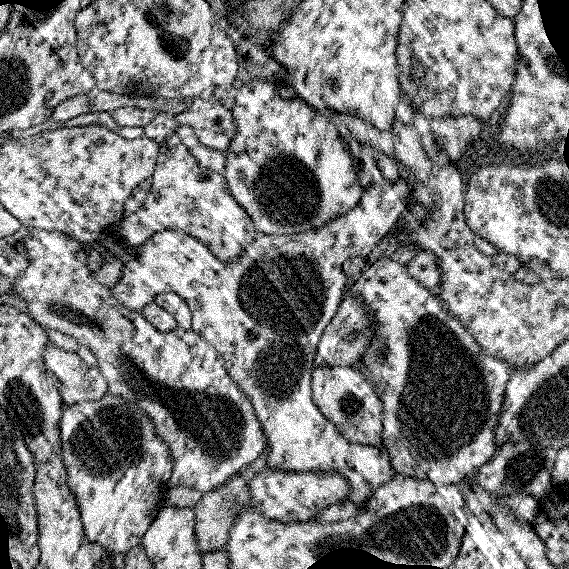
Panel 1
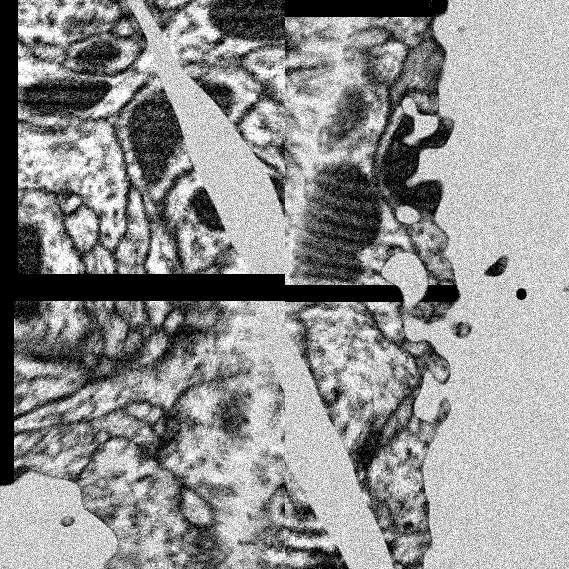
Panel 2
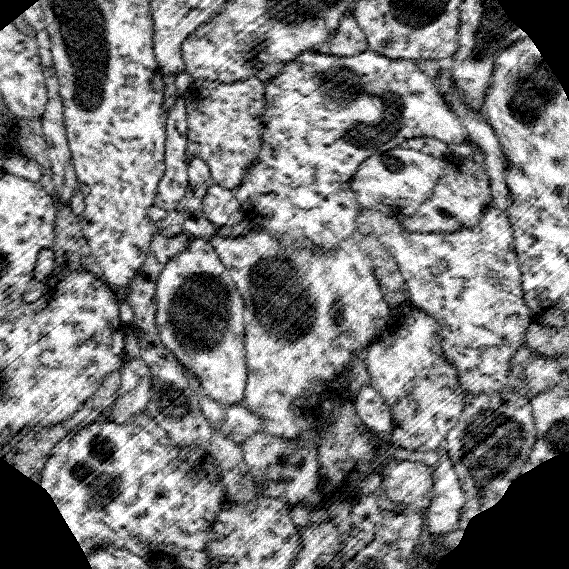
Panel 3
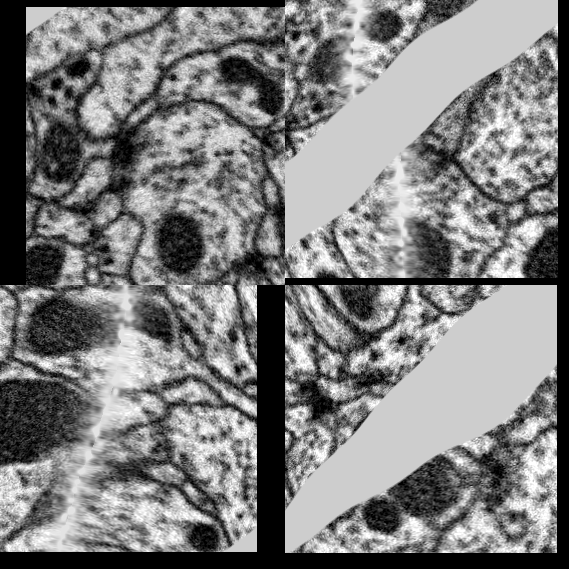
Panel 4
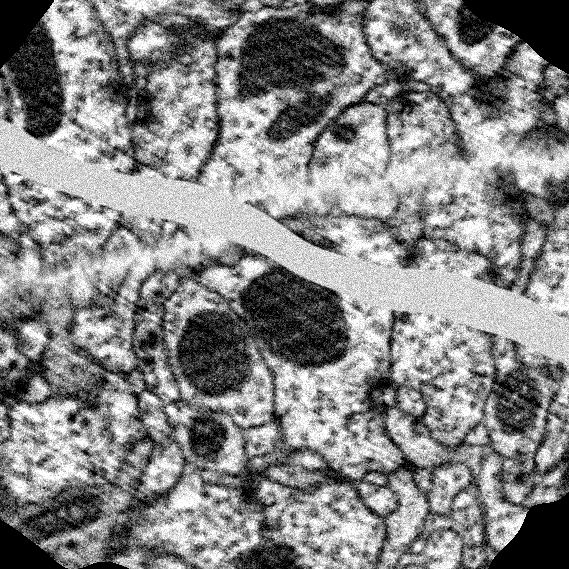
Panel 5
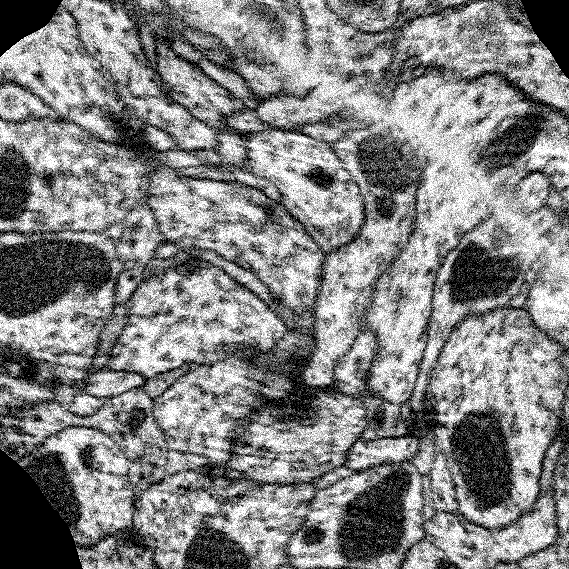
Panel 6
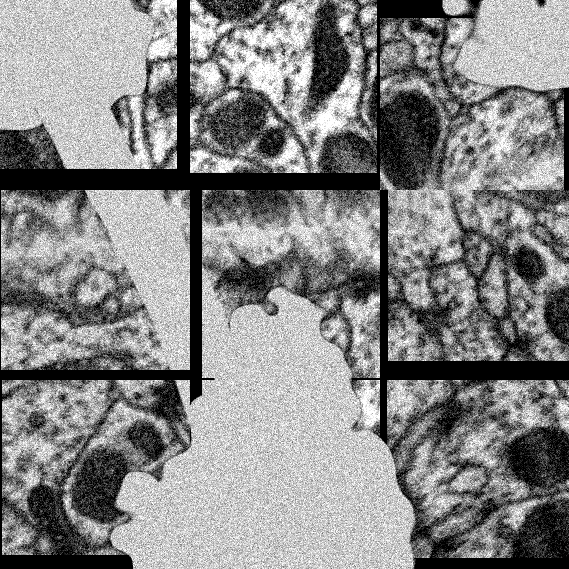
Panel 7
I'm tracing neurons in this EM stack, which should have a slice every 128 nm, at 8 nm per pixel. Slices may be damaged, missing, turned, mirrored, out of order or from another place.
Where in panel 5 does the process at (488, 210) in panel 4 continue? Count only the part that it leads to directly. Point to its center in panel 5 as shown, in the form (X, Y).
(325, 537)

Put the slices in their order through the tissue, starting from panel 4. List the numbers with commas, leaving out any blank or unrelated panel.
4, 6, 7, 2, 1, 5, 3

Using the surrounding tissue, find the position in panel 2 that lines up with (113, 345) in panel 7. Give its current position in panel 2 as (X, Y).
(122, 379)

